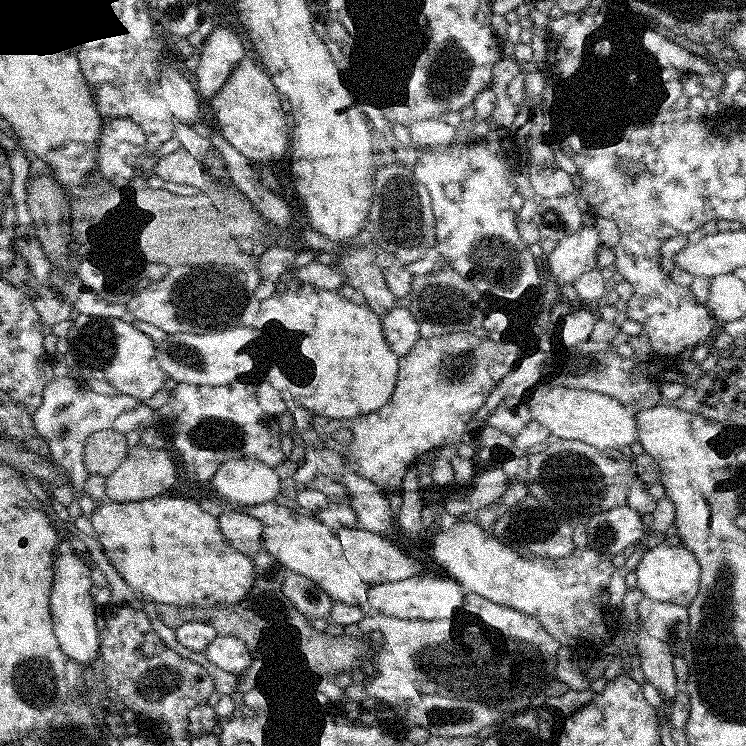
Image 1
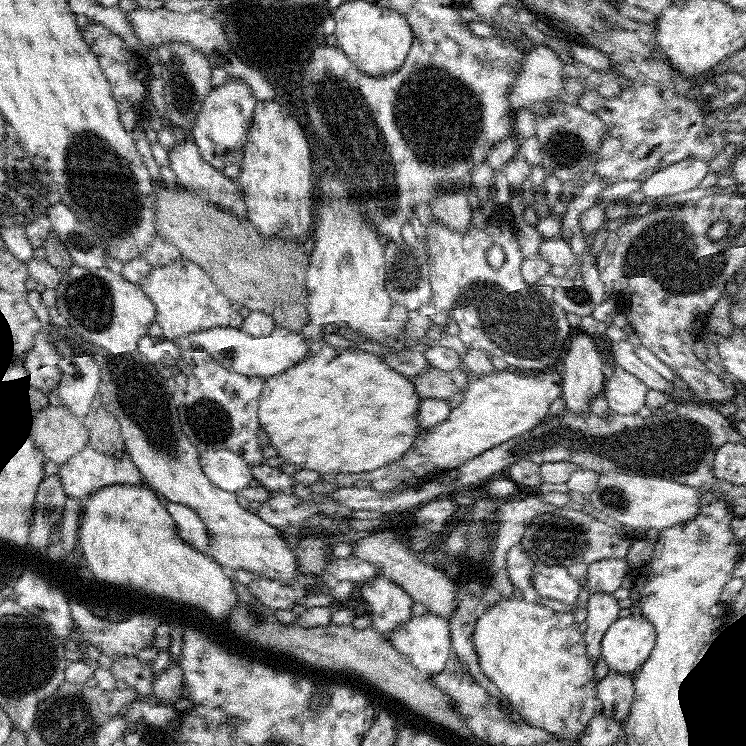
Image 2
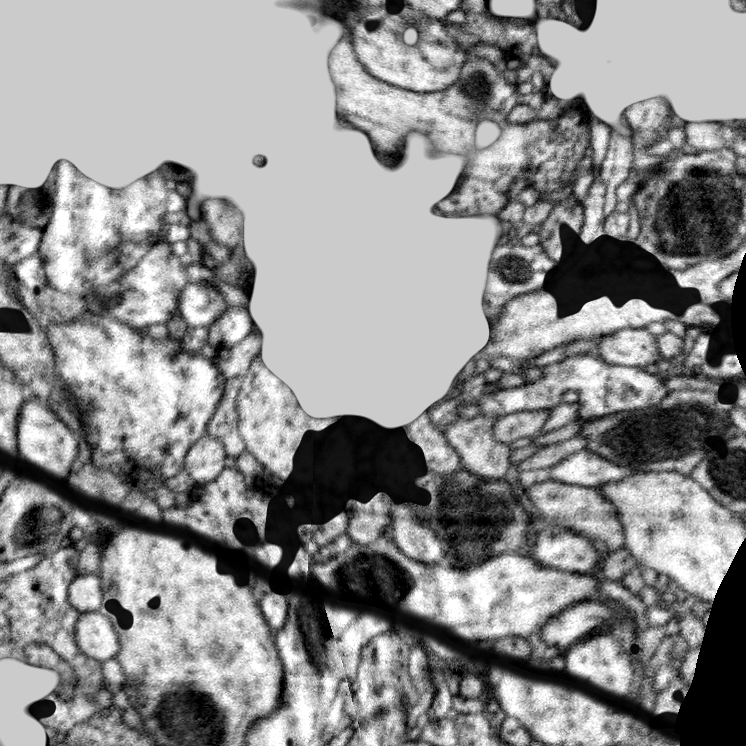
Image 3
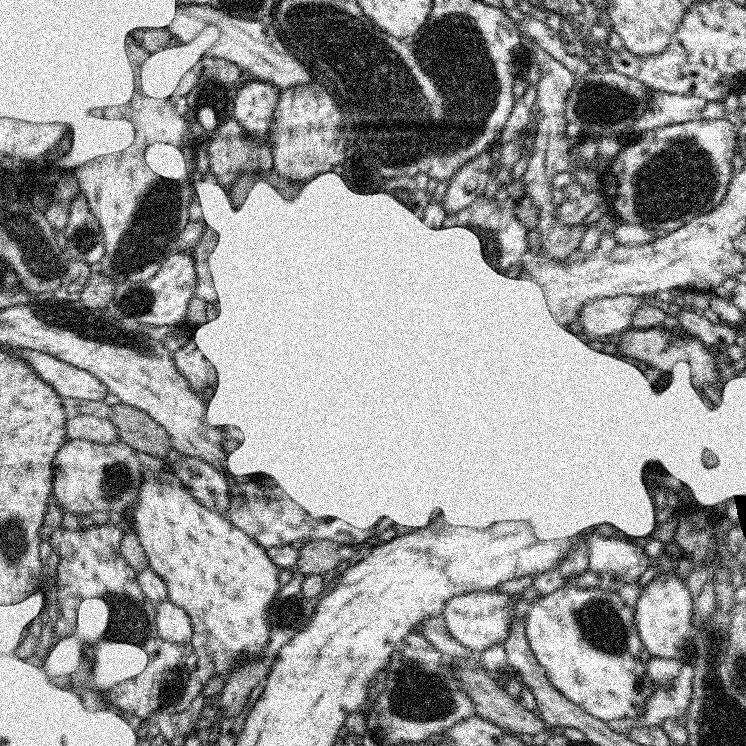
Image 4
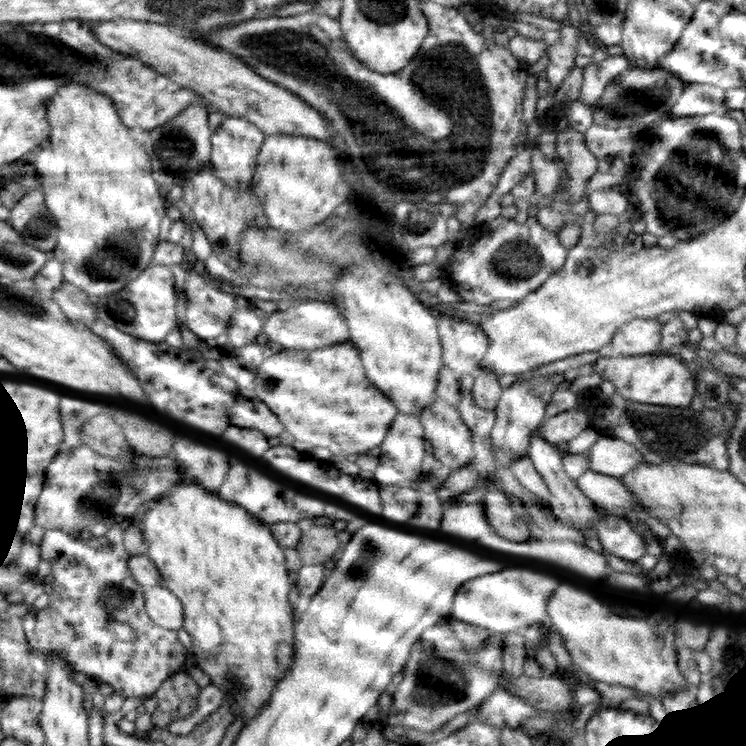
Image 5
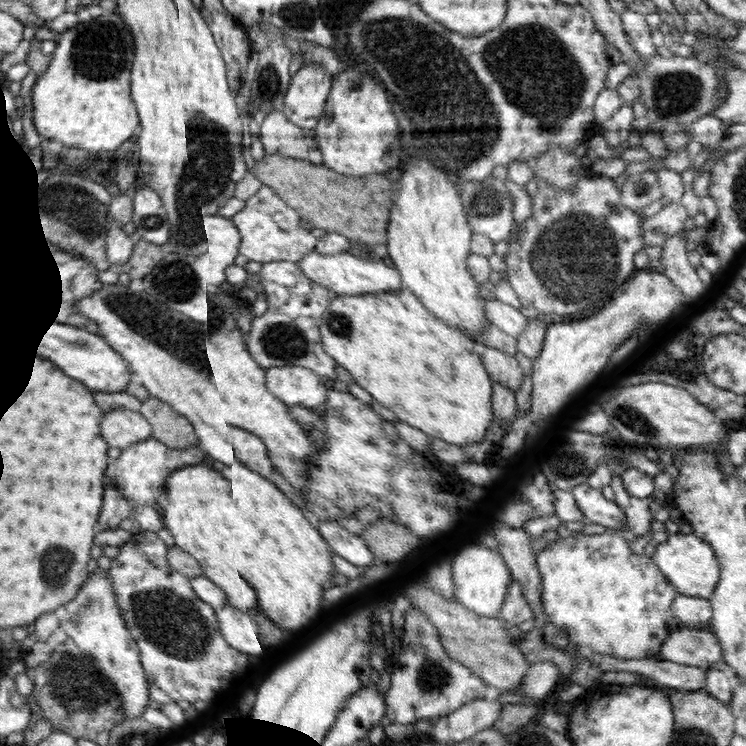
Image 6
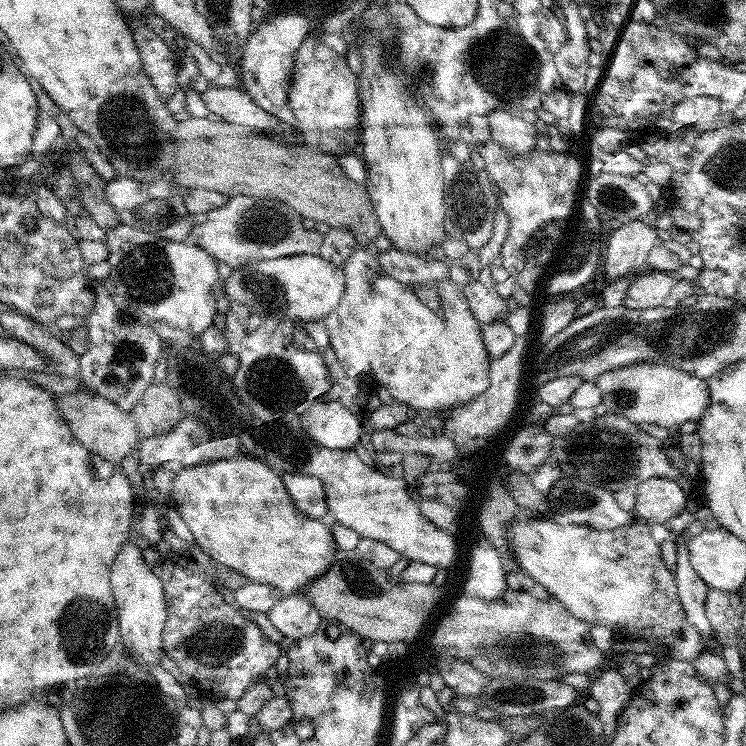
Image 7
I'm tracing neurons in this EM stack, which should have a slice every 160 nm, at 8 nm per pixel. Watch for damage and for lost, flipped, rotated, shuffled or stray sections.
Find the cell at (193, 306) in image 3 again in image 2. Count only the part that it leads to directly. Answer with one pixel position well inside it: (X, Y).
(188, 300)

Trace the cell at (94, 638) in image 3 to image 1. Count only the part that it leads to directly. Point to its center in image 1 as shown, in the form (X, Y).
(229, 653)

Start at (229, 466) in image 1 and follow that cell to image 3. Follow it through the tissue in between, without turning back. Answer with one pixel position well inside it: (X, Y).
(205, 461)

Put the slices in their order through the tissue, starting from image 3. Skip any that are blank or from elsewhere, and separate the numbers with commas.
3, 5, 4, 6, 2, 7, 1

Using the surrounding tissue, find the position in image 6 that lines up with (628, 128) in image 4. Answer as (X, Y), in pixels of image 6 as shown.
(726, 122)

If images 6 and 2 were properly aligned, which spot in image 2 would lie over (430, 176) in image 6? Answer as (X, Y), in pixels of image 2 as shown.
(356, 248)

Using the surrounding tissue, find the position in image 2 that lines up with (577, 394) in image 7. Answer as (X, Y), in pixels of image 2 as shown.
(562, 478)

